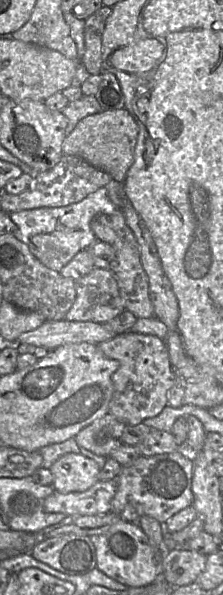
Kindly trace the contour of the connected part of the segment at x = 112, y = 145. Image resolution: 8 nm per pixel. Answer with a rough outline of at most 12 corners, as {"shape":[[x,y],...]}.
{"shape":[[125,109],[81,119],[62,144],[123,183],[139,127]]}

